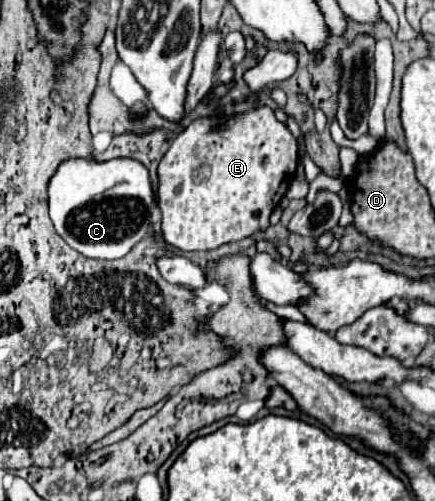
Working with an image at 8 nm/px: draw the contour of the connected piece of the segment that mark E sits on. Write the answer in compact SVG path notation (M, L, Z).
M267 105L239 113L229 121L217 123L217 131L211 131L213 125L215 121L207 117L195 119L191 125L187 125L169 141L169 149L165 151L157 169L157 199L163 215L161 235L165 243L181 251L217 249L223 243L239 241L259 231L265 231L269 227L271 211L285 197L299 165L295 137L291 135L287 125L273 115L273 109Z

